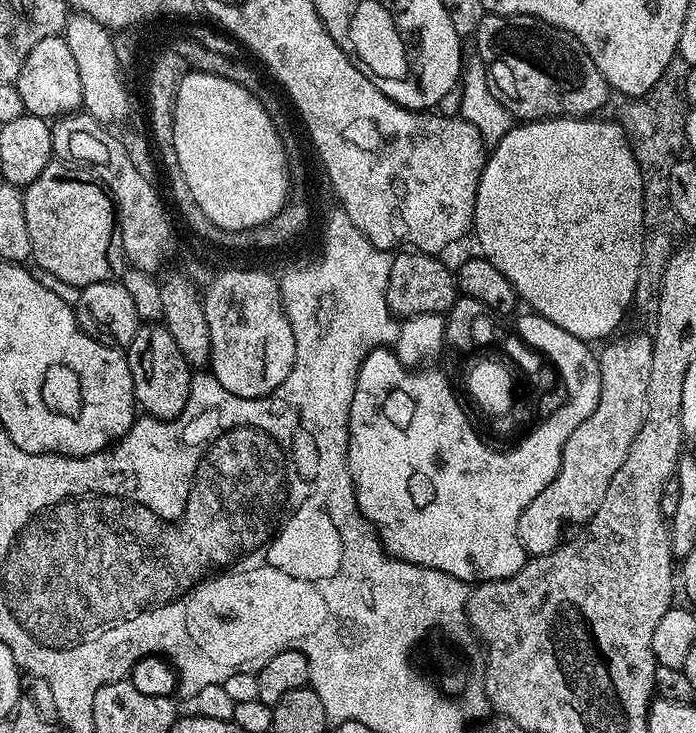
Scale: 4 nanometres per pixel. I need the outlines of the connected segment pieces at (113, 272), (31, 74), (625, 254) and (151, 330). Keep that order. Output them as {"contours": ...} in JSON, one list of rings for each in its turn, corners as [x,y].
{"contours":[[[[49,162],[23,193],[31,259],[35,264],[80,289],[94,282],[119,281],[123,277],[126,261],[122,238],[116,230],[116,206],[83,167]]],[[[63,35],[47,36],[30,50],[16,79],[18,94],[22,94],[25,113],[55,118],[65,112],[75,112],[82,104],[82,78],[78,78],[77,63]]],[[[558,116],[546,120],[530,120],[517,123],[487,153],[484,169],[478,182],[476,195],[476,219],[474,236],[480,243],[483,259],[488,260],[498,270],[502,270],[505,278],[512,283],[516,295],[521,301],[528,303],[531,311],[550,318],[554,326],[562,326],[570,334],[585,342],[603,341],[611,337],[616,327],[624,320],[624,315],[633,307],[633,296],[638,281],[639,264],[642,262],[643,248],[643,174],[635,158],[635,150],[625,125],[612,120],[596,120],[600,118],[577,118],[575,116]]],[[[160,322],[141,323],[140,329],[134,334],[132,341],[126,345],[126,355],[134,382],[137,405],[147,415],[155,416],[158,420],[172,420],[176,416],[180,416],[188,401],[194,369],[191,364],[186,362],[186,358],[182,358],[182,350],[178,350],[178,342],[174,342],[170,330]]]]}

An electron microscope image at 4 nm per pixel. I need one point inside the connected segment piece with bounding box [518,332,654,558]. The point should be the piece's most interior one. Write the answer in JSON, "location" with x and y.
{"location":[594,453]}

